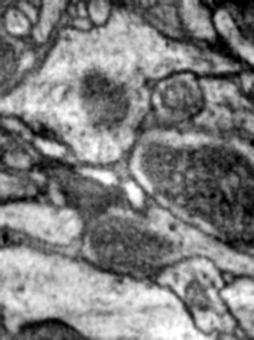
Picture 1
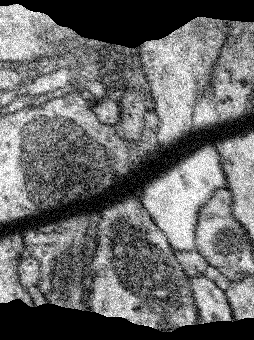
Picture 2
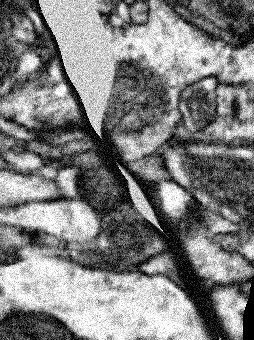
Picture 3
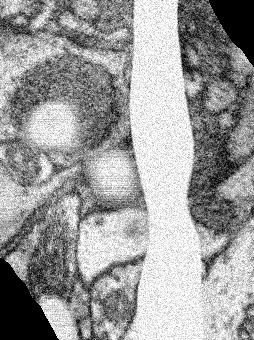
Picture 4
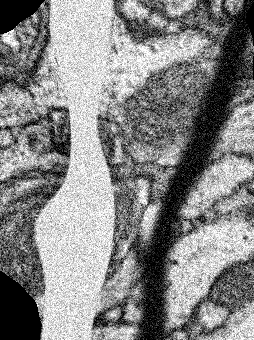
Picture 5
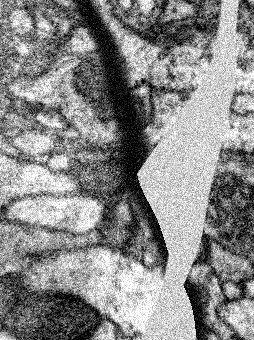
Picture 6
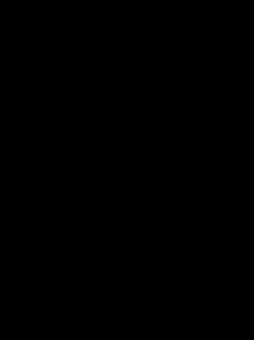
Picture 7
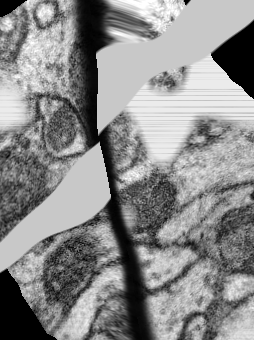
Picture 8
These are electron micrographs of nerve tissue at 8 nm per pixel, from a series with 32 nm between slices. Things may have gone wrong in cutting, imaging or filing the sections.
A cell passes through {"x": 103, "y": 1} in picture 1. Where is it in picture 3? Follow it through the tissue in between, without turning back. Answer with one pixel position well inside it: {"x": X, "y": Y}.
{"x": 138, "y": 13}

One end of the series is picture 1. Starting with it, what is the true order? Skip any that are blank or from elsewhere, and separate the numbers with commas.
1, 3, 5, 6, 4, 2, 8

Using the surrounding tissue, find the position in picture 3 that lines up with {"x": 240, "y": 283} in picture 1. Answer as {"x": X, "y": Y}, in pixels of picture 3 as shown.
{"x": 217, "y": 291}

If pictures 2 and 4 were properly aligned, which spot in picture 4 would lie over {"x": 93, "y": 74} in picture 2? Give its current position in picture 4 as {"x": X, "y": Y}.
{"x": 195, "y": 46}

